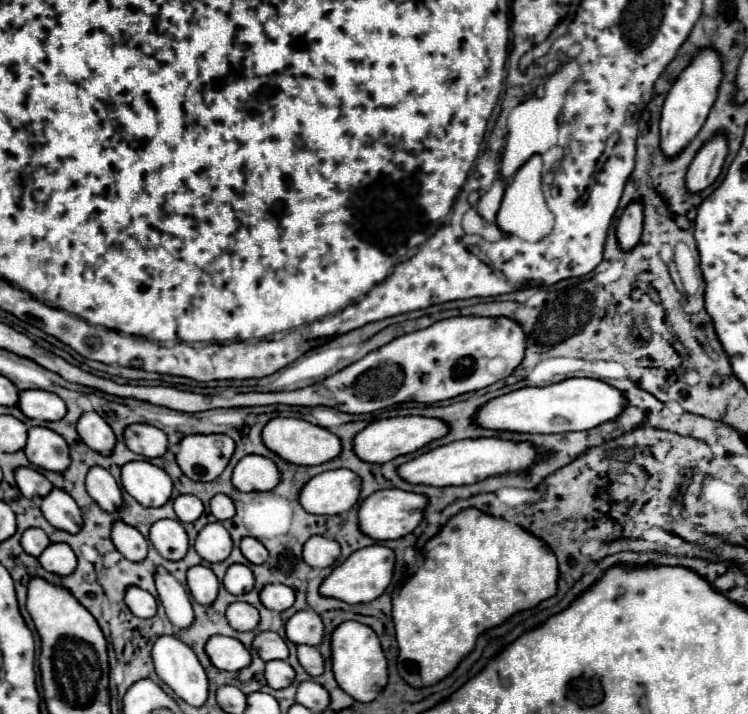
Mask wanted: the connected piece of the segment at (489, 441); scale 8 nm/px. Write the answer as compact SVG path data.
M477 438L477 440L457 440L435 450L429 450L397 468L397 474L409 484L425 484L425 486L461 486L485 480L503 472L521 472L527 470L537 452L529 442L507 442L499 438Z

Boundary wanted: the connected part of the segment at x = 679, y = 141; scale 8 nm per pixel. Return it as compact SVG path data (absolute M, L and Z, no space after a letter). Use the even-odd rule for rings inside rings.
M701 48L693 56L691 64L679 74L663 104L659 130L661 130L661 148L663 152L667 152L667 156L677 156L697 136L699 128L707 120L711 106L715 104L721 80L723 80L723 64L719 54L715 52L715 48Z

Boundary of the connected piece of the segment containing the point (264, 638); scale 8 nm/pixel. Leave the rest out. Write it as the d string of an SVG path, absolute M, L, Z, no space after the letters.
M259 632L253 640L253 650L259 654L263 662L277 660L277 658L285 660L289 656L287 646L277 632Z

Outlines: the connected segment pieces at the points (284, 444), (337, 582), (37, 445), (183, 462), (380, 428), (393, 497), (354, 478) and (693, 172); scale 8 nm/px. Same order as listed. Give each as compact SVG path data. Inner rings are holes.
M273 418L265 424L261 436L263 436L263 444L271 452L281 456L285 462L291 462L297 466L323 464L341 452L341 440L335 434L331 434L329 430L315 426L311 422L299 420L299 418Z
M373 544L367 548L361 548L353 552L345 562L333 568L333 572L321 582L319 594L323 598L337 598L347 604L363 604L363 602L373 602L383 594L383 590L389 586L393 578L393 564L395 564L395 554L393 550Z
M43 426L29 428L29 438L23 452L27 454L31 464L43 470L63 472L63 468L67 468L67 464L71 462L67 442L57 432Z
M189 434L179 442L175 458L185 476L209 482L223 472L233 452L235 442L227 434Z
M405 416L405 418L387 418L387 420L375 420L369 426L365 426L359 434L353 438L353 452L363 462L383 464L397 456L411 454L419 448L423 448L427 442L441 438L447 434L447 426L441 420L435 418L423 418L423 416Z
M379 490L365 498L359 506L359 530L373 540L397 540L415 530L415 526L423 518L423 508L427 506L427 498L413 492L403 490Z
M327 470L313 476L299 494L301 506L311 514L341 514L347 512L359 498L361 478L347 470Z
M715 134L701 146L697 156L693 158L687 170L687 188L691 188L691 192L699 192L711 186L721 174L725 156L727 156L727 136Z

